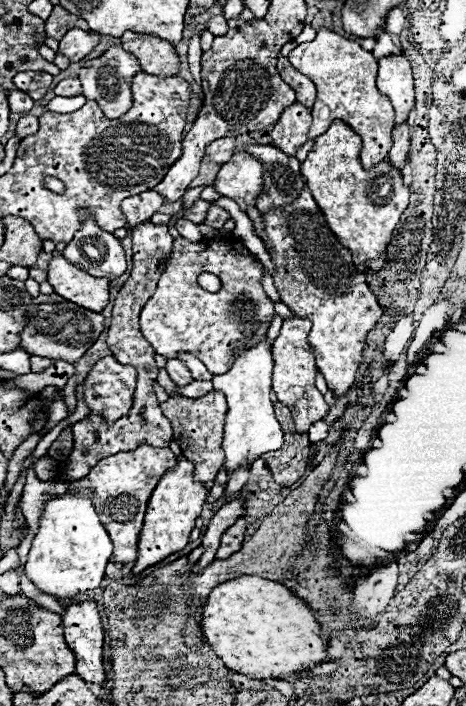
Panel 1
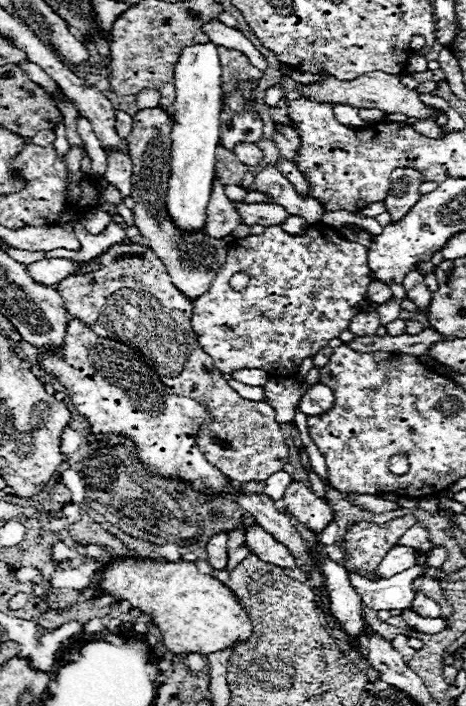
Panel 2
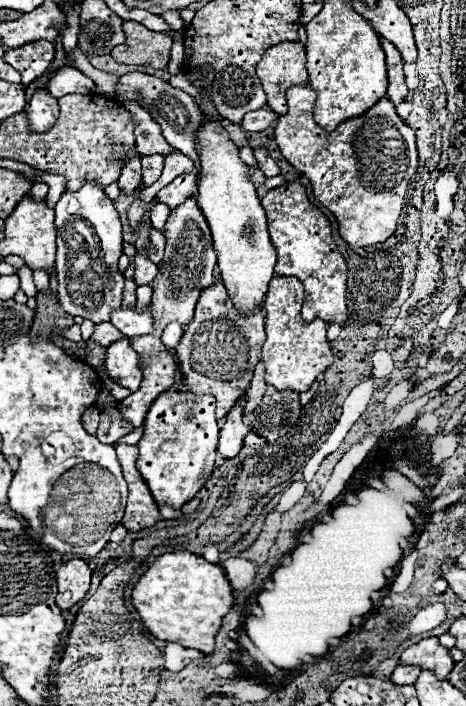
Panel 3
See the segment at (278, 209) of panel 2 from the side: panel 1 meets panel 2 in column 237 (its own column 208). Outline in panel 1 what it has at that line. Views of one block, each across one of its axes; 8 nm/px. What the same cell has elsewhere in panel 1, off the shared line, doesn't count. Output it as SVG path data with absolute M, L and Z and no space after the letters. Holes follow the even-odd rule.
M196 200L190 210L184 210L184 218L190 220L190 222L194 222L194 224L202 224L208 208L210 208L210 202L206 202L206 200Z

